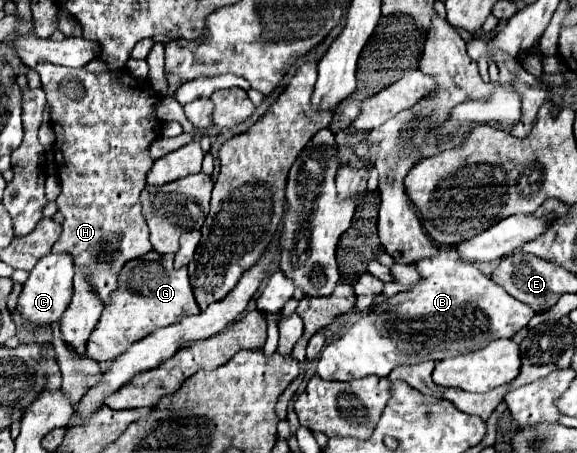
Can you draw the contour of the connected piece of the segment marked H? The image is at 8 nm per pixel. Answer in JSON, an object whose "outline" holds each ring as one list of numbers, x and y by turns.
{"outline":[[93,59,87,67,81,69,39,61,35,71,39,73,41,87,47,93,51,125,57,135,53,145,55,165,61,179,61,195,57,197,57,205,65,221,61,239,53,245,53,253,69,253,103,305,107,305,111,293,117,289,117,279,123,265,131,259,141,259,151,251,149,227,141,213,139,193,145,187,145,175,153,165,149,147,163,129,163,121,155,115,155,105,161,99,147,79,133,77,127,71,109,71,103,59]]}

